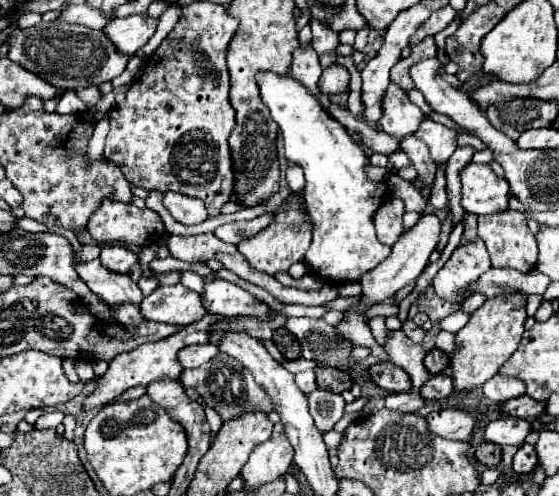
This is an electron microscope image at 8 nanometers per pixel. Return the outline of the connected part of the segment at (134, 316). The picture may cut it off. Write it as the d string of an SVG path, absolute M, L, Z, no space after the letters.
M131 303L129 305L121 305L119 309L113 309L113 313L115 313L115 319L119 323L123 323L123 325L135 325L137 327L141 321L145 321L143 315L139 313L139 309L135 309Z

